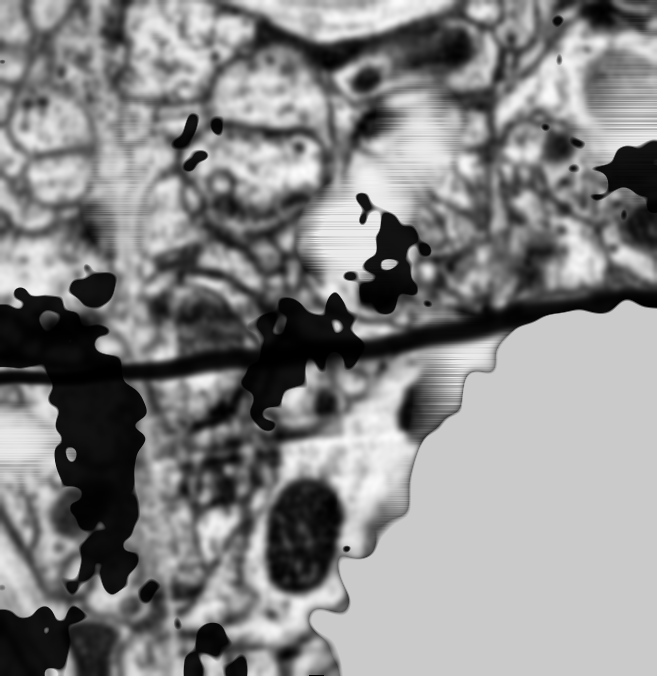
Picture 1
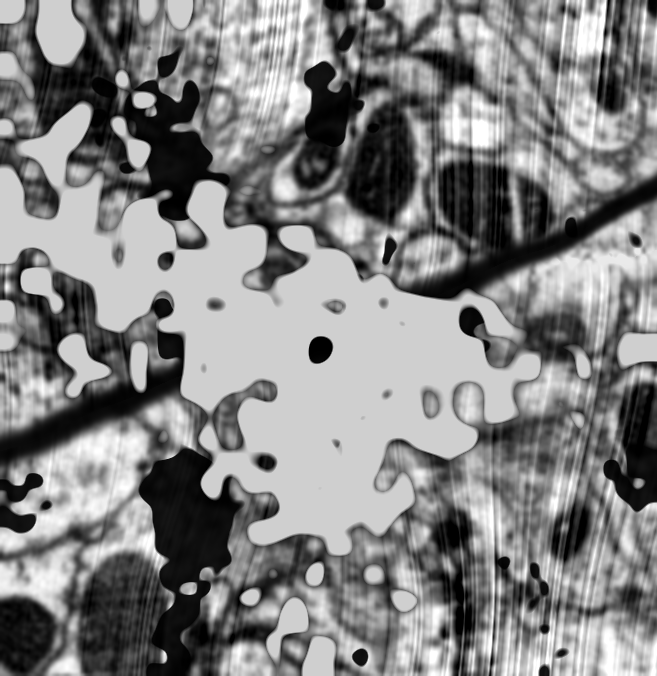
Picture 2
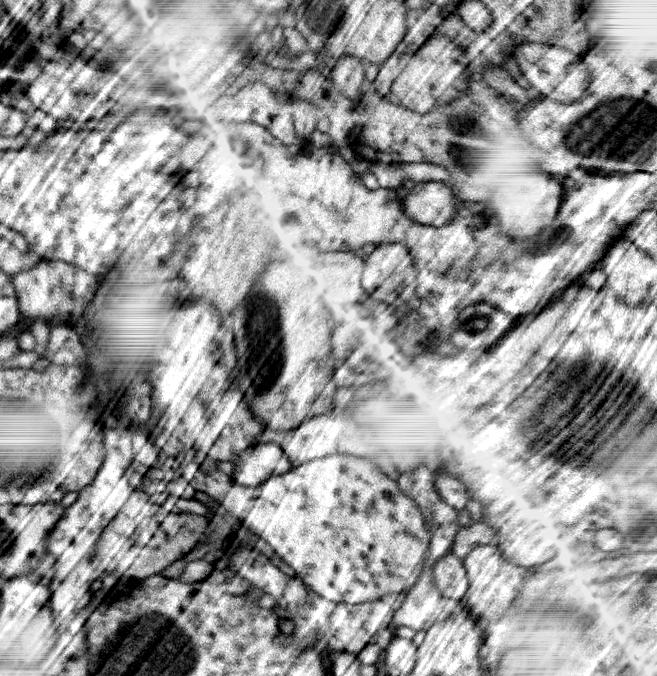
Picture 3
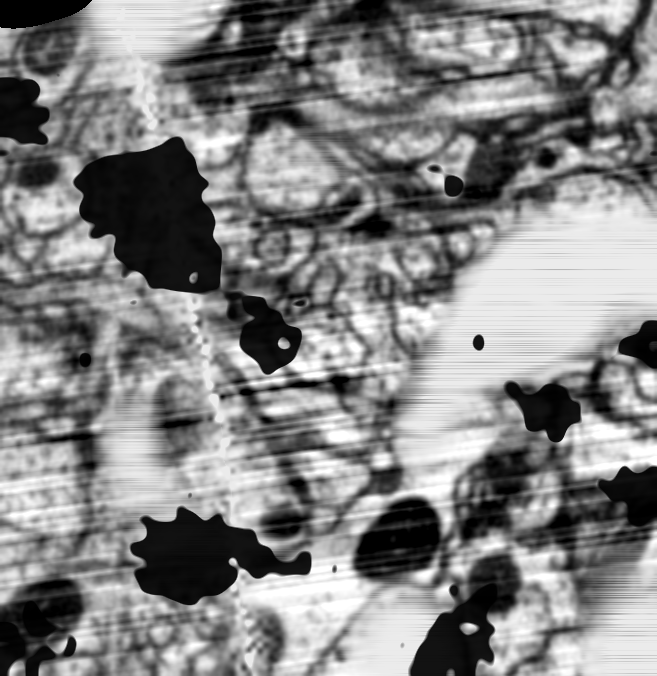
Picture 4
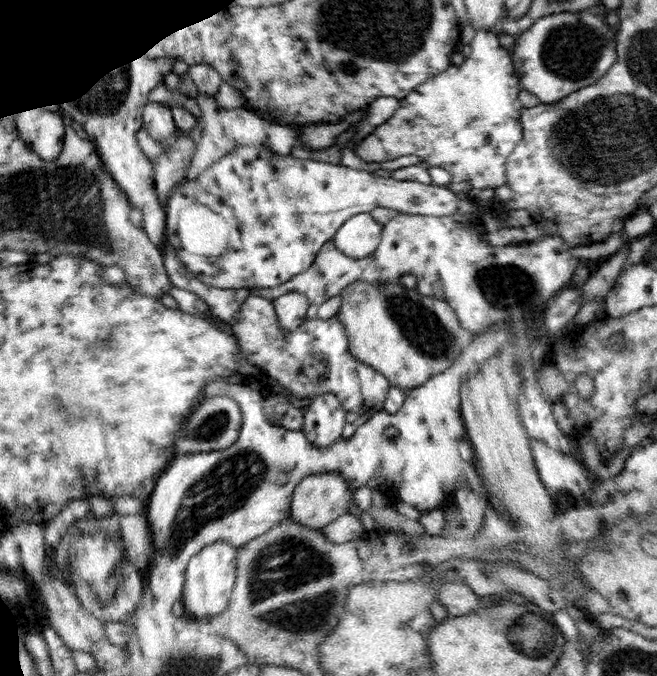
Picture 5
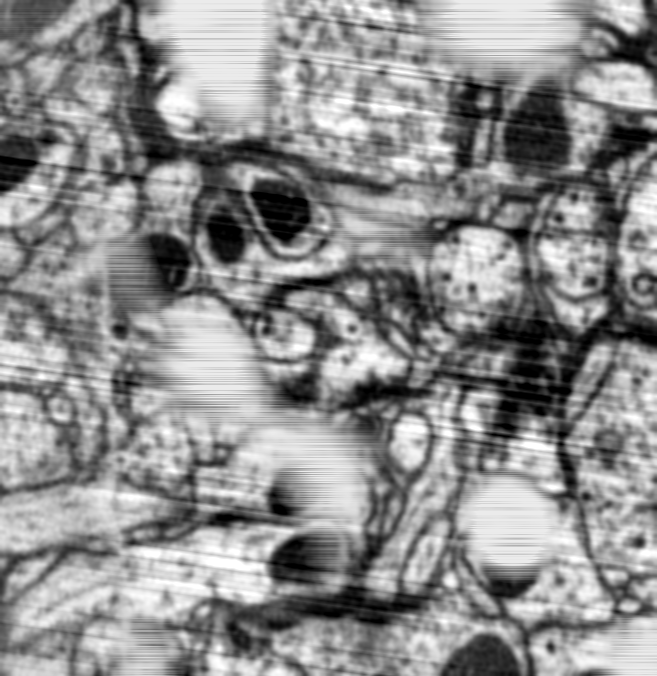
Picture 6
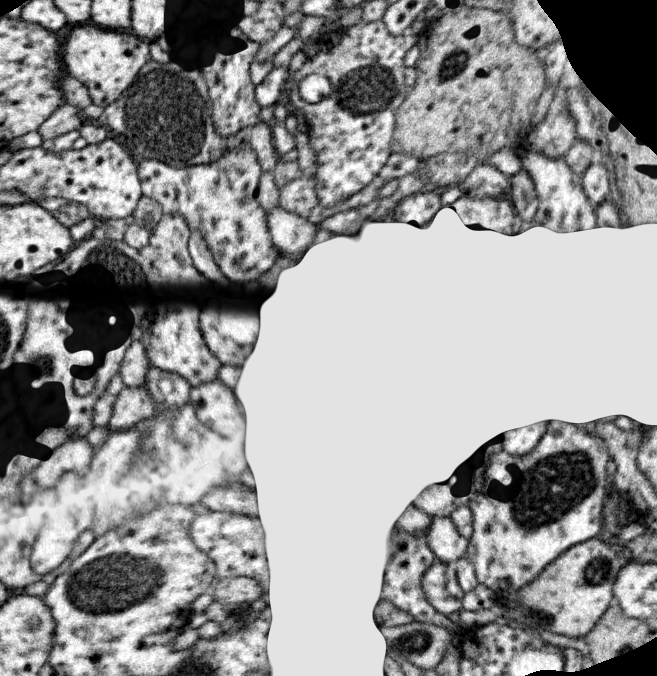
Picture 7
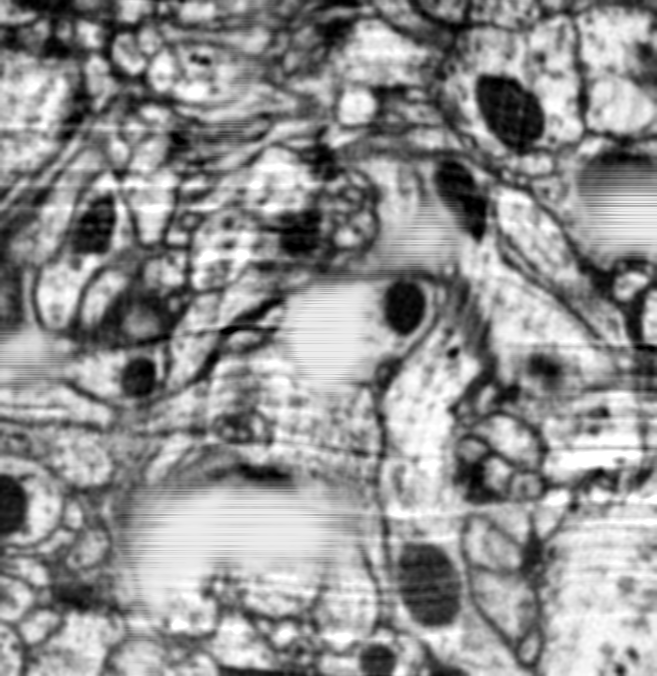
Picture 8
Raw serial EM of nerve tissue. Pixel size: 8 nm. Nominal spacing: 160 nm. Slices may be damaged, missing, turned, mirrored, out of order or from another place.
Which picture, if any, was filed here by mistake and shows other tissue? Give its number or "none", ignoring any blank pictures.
7

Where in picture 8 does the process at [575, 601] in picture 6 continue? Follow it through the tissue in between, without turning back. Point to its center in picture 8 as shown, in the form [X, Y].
[502, 87]

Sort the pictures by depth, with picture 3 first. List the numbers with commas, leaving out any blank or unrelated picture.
3, 5, 2, 6, 8, 4, 1

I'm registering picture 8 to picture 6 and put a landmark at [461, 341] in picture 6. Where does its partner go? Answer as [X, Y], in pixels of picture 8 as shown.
[271, 97]

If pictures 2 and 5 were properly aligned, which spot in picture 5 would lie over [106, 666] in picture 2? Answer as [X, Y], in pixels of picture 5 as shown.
[637, 111]

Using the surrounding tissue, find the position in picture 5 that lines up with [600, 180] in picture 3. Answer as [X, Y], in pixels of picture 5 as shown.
[165, 627]

